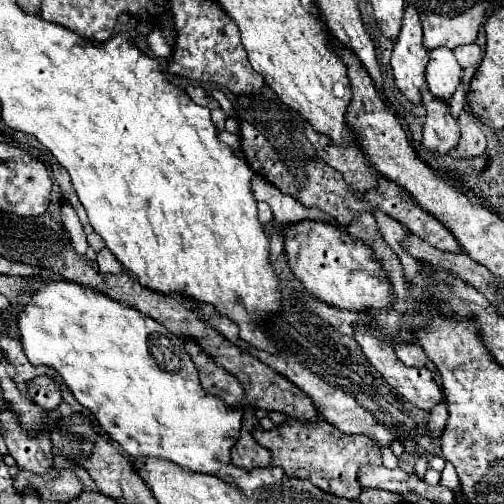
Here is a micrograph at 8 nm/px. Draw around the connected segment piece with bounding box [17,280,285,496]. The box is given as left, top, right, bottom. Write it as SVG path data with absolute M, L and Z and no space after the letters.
M41 280L41 288L33 294L31 302L27 304L27 308L19 314L17 318L17 324L19 324L19 330L21 330L21 344L23 344L23 350L29 358L29 362L33 366L49 366L53 370L59 372L59 376L63 378L65 386L71 390L71 394L77 398L77 402L81 406L85 406L87 410L93 412L93 416L97 418L99 426L111 436L113 442L117 442L129 456L137 456L137 458L143 458L143 456L159 456L159 458L167 458L179 466L187 466L189 470L193 472L203 472L203 474L211 474L211 476L217 476L219 480L227 482L227 484L237 484L237 488L251 496L257 488L261 486L267 486L267 484L275 484L279 482L285 472L283 468L253 468L253 470L243 470L235 464L231 464L231 448L235 446L235 442L239 440L239 432L241 432L241 422L243 422L243 410L241 408L231 408L227 406L219 396L213 396L213 394L205 394L205 390L201 388L201 382L199 382L199 374L197 374L197 368L193 364L193 360L189 358L187 350L183 348L183 342L179 338L175 338L175 334L171 334L165 326L159 326L159 322L155 322L153 318L147 318L145 314L139 314L135 310L131 310L129 306L123 306L121 302L115 302L103 294L99 294L97 290L91 290L91 288L85 288L85 286L79 286L75 282L65 282L65 280Z

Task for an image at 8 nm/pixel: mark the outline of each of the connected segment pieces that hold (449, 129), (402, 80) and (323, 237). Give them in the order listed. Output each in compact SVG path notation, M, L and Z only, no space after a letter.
M423 92L423 104L427 108L427 118L423 124L423 140L421 144L431 152L447 154L459 142L459 124L449 112L449 104L431 96L431 92Z
M407 6L403 14L403 26L395 40L391 54L391 68L397 88L413 104L421 102L421 88L425 84L425 66L429 52L423 48L423 30L415 6Z
M303 220L299 224L283 228L283 236L287 240L295 240L285 242L289 268L303 282L303 286L321 302L351 312L389 310L393 306L395 296L387 274L381 268L381 262L375 258L373 250L365 242L351 238L347 230L325 222Z

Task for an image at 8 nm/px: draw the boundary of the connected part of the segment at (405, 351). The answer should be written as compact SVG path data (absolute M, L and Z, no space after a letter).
M415 342L415 344L395 344L395 354L399 360L403 360L407 366L415 366L415 368L429 368L435 372L435 364L427 358L427 354L423 352L423 348Z

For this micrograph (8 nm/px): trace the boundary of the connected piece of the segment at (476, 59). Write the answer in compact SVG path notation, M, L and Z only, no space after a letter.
M465 44L465 46L457 46L455 50L455 58L463 68L469 66L477 66L481 62L481 48L477 44Z

